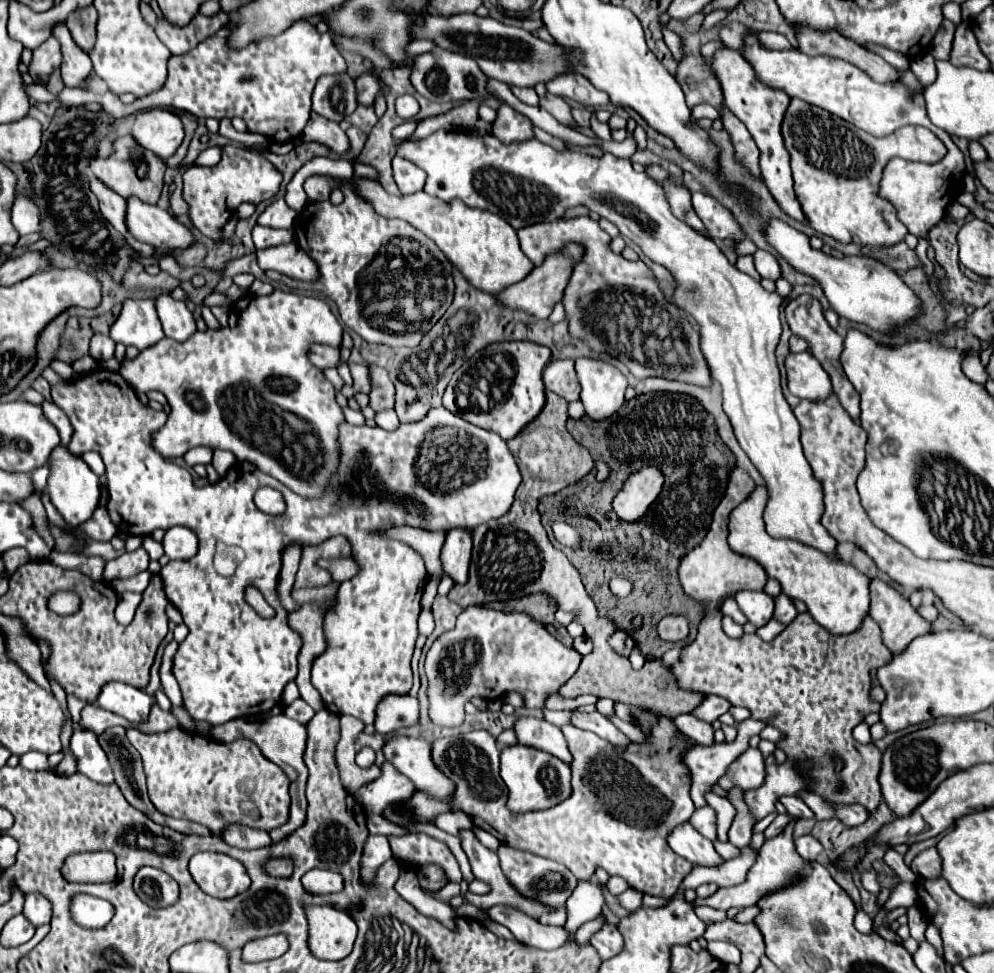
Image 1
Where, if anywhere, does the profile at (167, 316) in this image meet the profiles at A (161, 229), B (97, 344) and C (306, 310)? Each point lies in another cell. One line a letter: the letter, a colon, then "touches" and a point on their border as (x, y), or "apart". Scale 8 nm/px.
A: apart
B: apart
C: touches (180, 341)

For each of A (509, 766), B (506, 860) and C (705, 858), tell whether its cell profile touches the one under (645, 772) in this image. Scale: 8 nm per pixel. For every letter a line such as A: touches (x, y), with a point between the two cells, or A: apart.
A: touches (535, 810)
B: touches (543, 857)
C: touches (675, 851)

